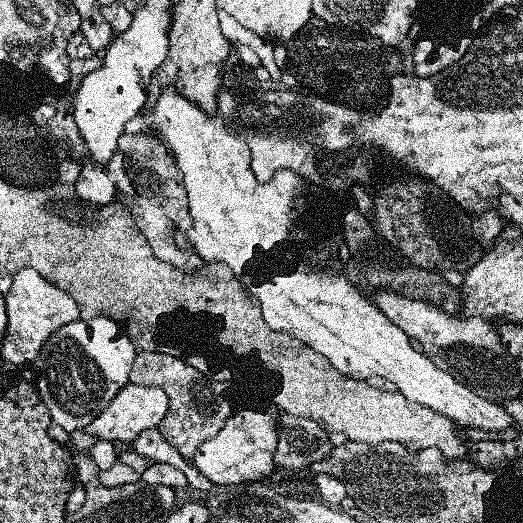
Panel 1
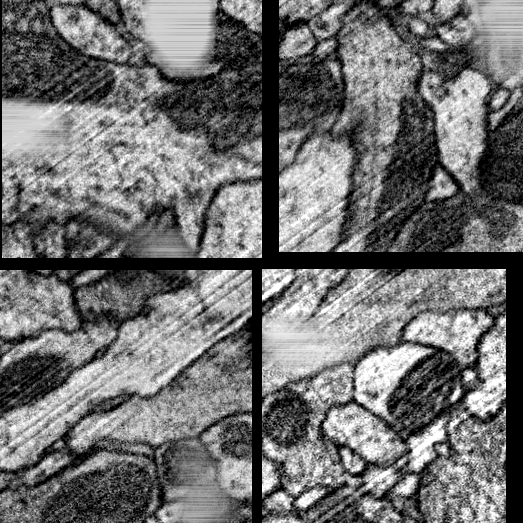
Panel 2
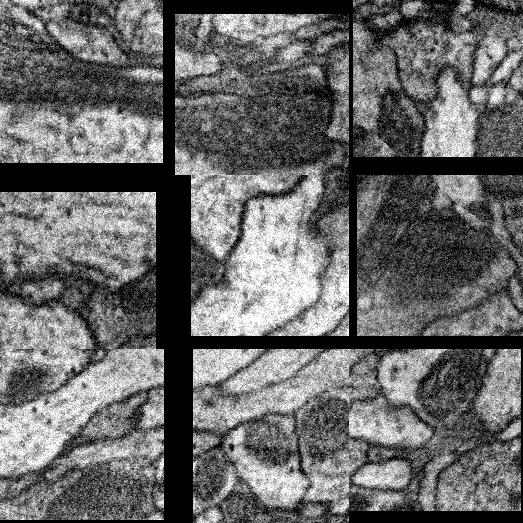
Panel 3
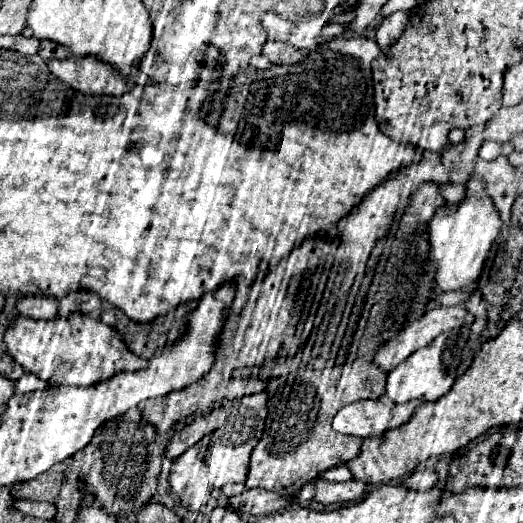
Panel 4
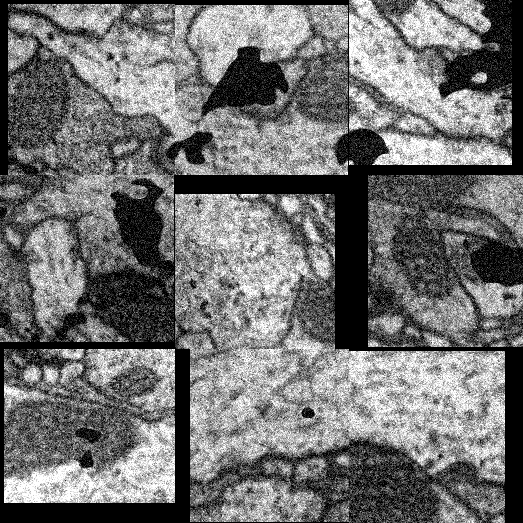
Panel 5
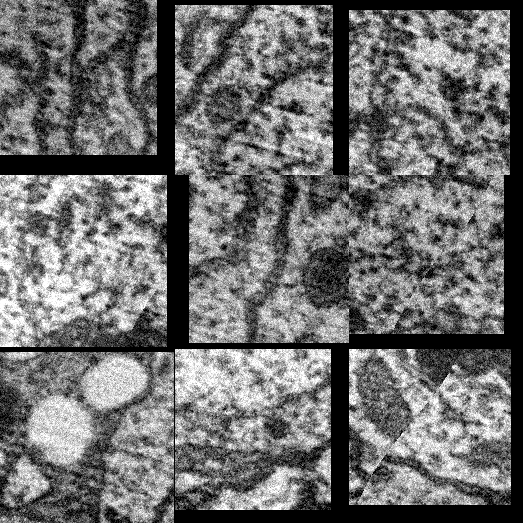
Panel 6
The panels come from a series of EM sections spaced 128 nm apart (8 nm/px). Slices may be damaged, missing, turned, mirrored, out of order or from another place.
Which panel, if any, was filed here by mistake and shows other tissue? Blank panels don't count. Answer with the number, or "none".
6

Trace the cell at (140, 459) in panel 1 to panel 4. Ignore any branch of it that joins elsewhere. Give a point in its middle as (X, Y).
(298, 445)

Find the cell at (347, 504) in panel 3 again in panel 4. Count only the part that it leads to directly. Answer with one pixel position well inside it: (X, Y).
(257, 502)

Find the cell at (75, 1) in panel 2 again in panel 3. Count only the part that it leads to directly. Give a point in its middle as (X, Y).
(50, 12)

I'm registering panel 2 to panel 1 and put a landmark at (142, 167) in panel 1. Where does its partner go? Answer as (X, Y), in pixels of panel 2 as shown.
(408, 149)

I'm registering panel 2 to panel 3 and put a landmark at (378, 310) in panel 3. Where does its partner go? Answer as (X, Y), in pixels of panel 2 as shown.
(343, 321)

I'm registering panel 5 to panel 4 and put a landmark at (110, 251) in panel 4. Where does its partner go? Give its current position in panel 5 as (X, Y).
(234, 404)

